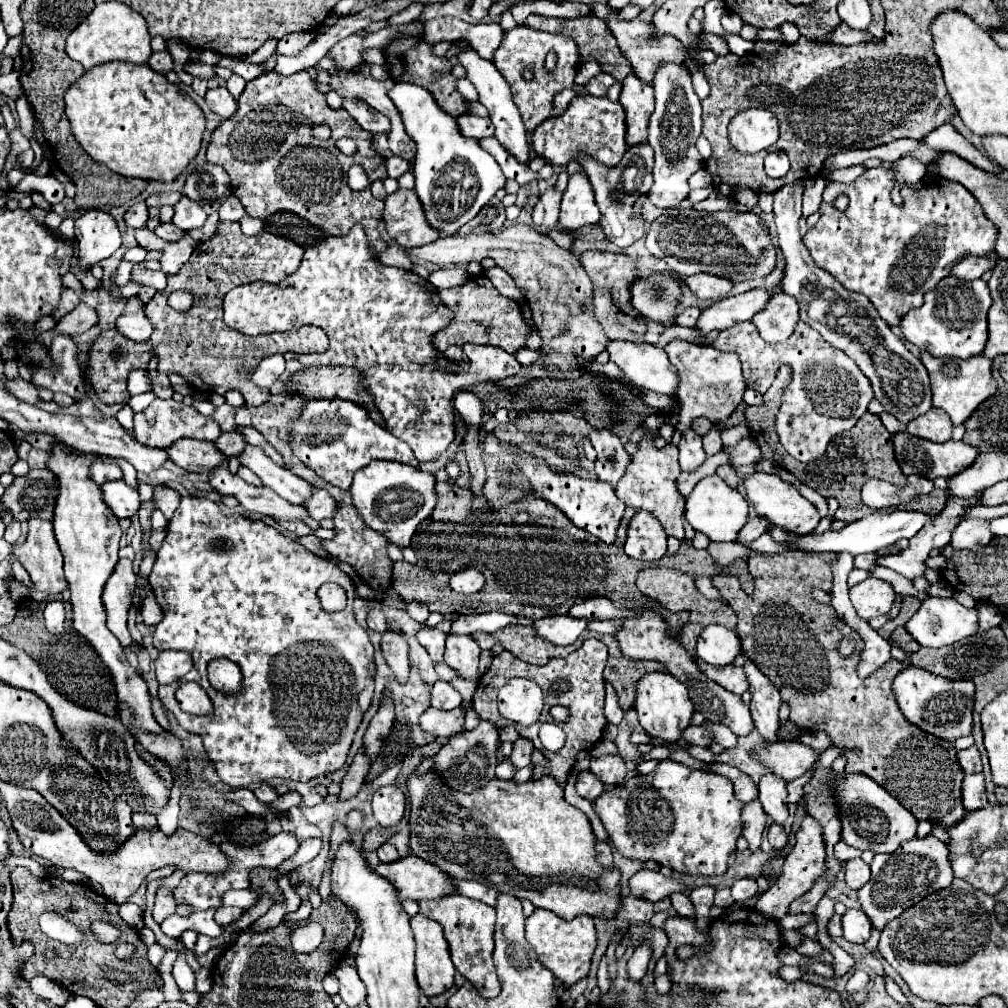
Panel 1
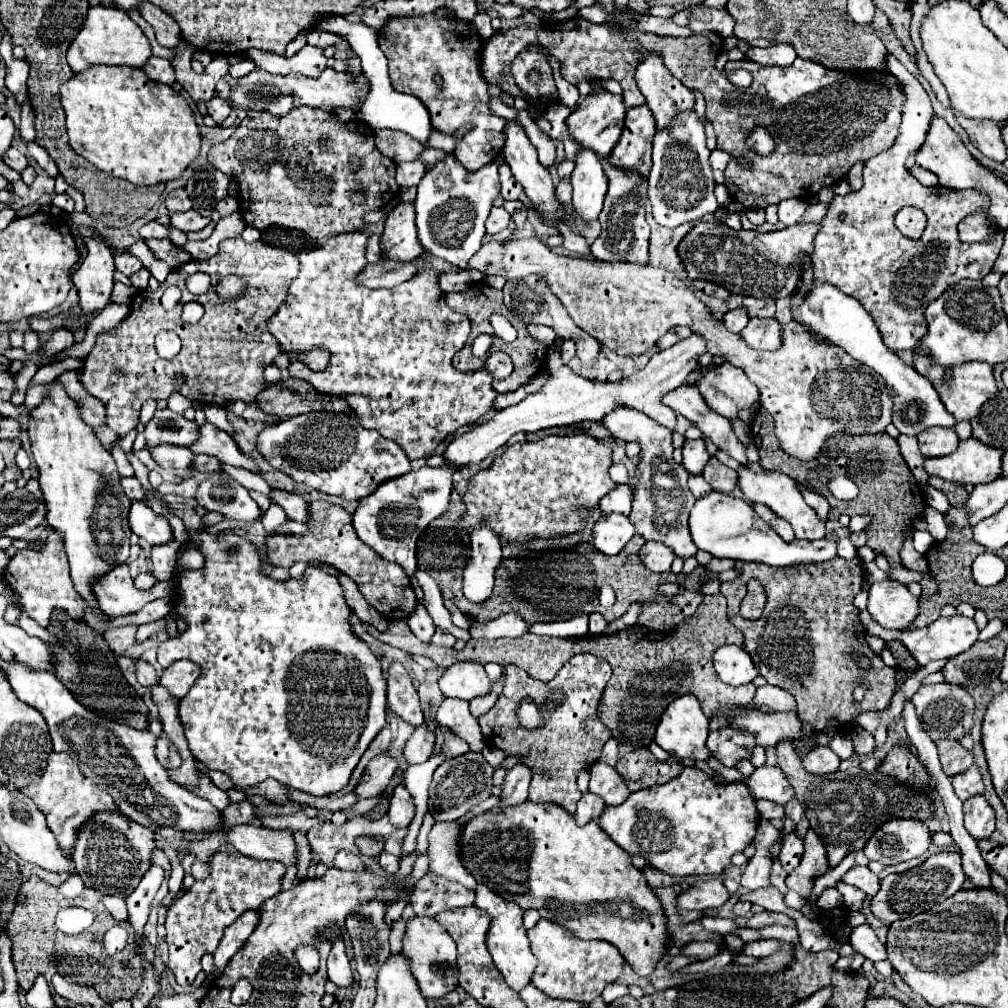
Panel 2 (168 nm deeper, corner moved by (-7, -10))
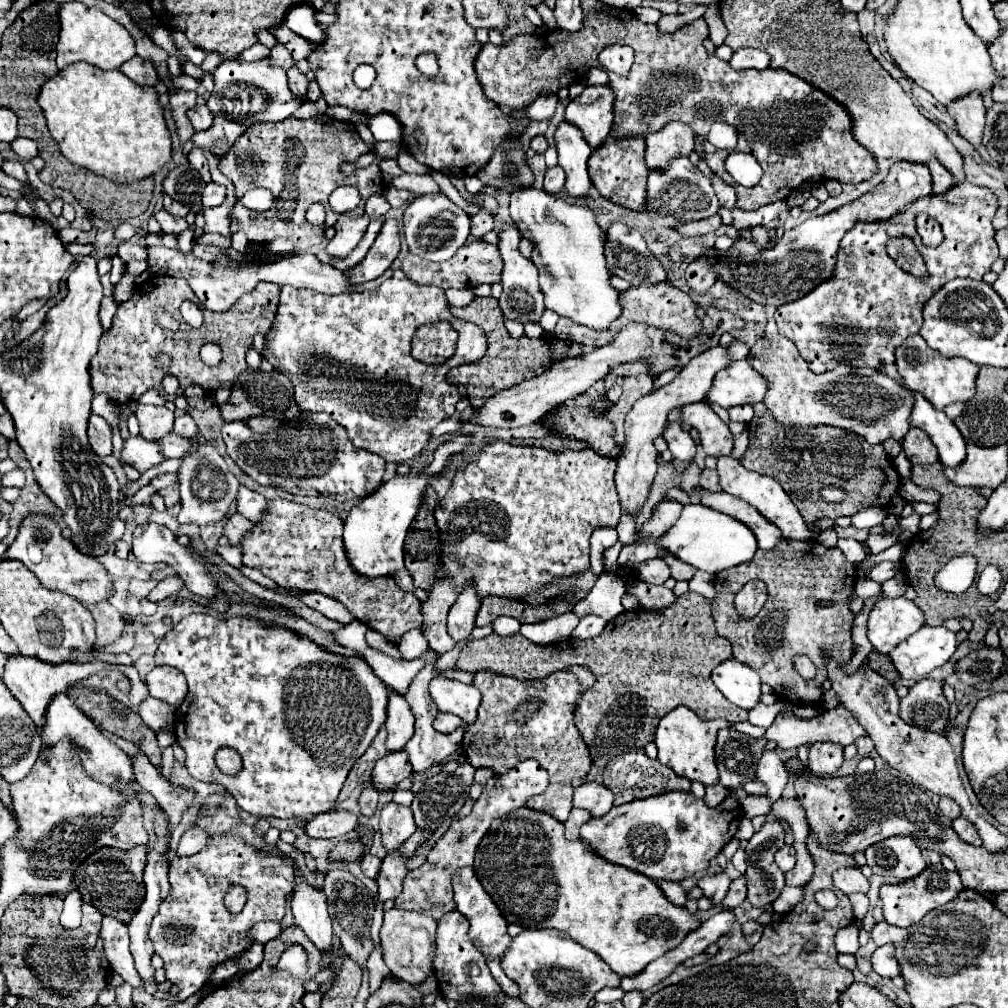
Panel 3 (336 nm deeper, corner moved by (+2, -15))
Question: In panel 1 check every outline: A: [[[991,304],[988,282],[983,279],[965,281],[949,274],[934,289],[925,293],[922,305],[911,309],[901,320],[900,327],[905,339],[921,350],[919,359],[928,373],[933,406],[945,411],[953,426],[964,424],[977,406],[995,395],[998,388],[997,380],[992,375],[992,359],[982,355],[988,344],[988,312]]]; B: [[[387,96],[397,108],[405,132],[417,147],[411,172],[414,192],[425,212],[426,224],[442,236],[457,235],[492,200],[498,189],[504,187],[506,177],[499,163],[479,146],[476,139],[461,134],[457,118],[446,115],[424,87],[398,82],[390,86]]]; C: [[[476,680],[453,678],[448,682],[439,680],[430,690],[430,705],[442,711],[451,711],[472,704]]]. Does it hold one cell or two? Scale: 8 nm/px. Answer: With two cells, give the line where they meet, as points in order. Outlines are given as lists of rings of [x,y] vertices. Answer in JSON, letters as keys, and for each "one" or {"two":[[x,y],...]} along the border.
{"A":{"two":[[921,350],[926,350],[935,356],[958,358],[968,357],[972,354],[981,354]]},"B":"one","C":{"two":[[450,682],[461,695],[463,706]]}}

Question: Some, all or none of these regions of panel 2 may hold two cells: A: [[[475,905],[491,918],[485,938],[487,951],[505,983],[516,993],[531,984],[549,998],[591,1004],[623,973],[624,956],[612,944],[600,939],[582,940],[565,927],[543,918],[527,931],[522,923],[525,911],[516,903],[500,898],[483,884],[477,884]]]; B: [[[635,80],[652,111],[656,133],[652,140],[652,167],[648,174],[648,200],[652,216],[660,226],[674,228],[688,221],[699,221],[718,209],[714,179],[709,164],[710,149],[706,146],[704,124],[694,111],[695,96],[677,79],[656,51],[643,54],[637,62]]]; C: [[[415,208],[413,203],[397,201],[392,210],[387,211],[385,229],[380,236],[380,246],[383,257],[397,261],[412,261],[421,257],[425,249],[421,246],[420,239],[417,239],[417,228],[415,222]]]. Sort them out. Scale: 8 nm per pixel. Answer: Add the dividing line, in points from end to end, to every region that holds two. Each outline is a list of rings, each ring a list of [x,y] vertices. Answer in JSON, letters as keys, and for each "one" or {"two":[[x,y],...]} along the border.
{"A":{"two":[[527,931],[526,938],[531,953],[536,960],[535,969],[531,975],[531,983]]},"B":{"two":[[693,108],[679,110],[666,126],[657,130]]},"C":"one"}

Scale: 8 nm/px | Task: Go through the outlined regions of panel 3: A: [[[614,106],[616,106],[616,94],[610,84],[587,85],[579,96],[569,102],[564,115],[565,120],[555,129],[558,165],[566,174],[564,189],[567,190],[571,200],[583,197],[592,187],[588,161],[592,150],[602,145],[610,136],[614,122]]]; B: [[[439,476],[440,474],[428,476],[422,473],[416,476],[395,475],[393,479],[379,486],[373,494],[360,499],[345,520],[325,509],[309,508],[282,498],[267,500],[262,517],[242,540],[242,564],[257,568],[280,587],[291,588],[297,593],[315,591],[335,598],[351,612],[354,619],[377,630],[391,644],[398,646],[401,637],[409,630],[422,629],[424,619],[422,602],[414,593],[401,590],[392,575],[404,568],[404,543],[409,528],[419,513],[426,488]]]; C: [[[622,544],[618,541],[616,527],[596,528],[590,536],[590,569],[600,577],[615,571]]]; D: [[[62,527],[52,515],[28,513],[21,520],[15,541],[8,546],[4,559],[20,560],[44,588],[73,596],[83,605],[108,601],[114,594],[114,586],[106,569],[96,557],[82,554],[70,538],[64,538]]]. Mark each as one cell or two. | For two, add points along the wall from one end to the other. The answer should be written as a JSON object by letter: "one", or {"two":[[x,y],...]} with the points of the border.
{"A":{"two":[[565,118],[582,134],[592,149]]},"B":{"two":[[344,520],[342,546],[350,567],[369,579],[380,575],[391,576]]},"C":{"two":[[617,540],[603,553],[602,564],[606,570]]},"D":"one"}

